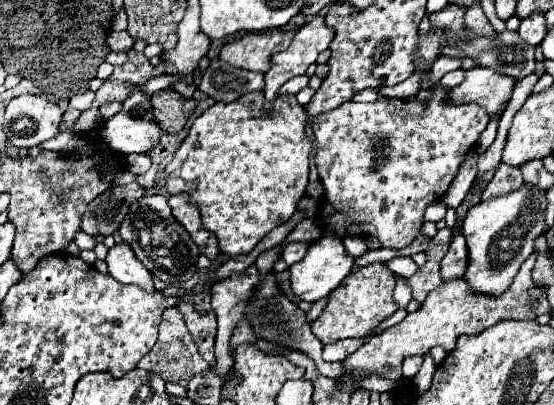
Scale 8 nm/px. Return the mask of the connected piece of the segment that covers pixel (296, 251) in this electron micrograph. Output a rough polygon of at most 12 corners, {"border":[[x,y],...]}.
{"border":[[292,242],[284,248],[282,260],[288,266],[304,258],[308,244]]}

